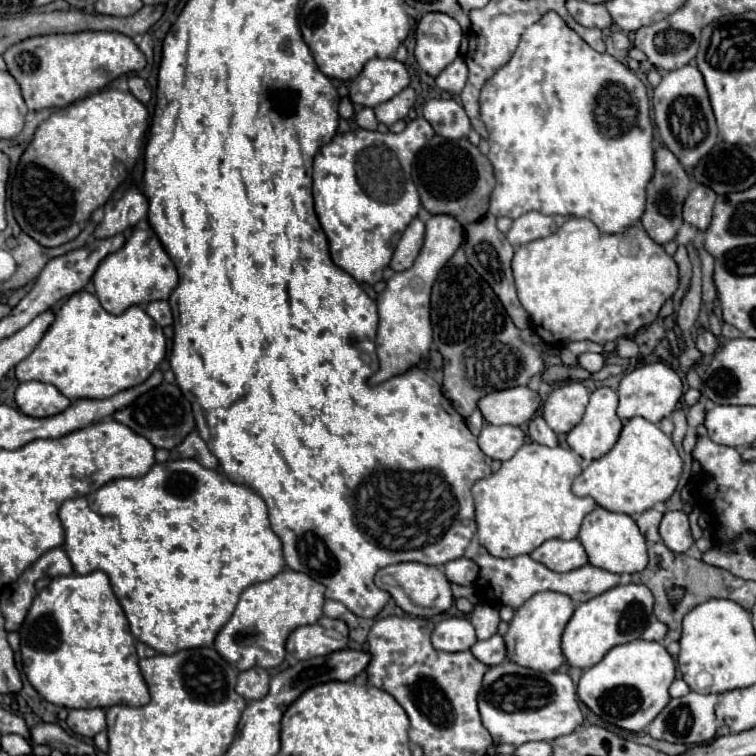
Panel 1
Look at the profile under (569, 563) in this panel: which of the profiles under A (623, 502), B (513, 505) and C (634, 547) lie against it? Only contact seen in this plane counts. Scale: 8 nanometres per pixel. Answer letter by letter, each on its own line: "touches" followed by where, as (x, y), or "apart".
A: apart
B: touches (551, 539)
C: touches (583, 548)

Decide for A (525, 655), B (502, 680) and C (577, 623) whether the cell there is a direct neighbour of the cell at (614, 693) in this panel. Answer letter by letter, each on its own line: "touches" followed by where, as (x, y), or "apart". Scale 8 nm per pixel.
A: apart
B: touches (577, 693)
C: touches (608, 651)

